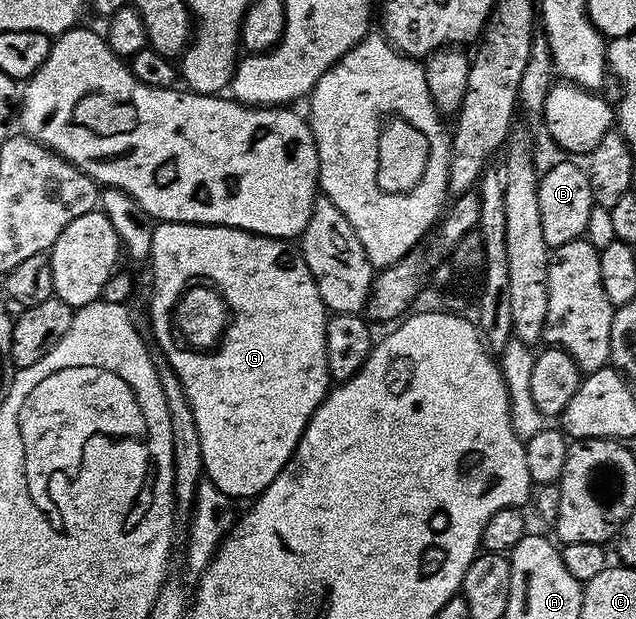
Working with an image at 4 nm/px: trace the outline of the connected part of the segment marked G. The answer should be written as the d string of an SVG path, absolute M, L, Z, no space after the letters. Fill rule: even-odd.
M156 222L155 232L153 233L153 245L151 246L151 258L149 260L151 266L151 275L155 278L155 288L151 291L151 327L155 330L155 339L158 350L165 353L165 357L169 361L169 365L173 365L173 369L177 373L177 377L181 377L181 385L185 389L185 397L189 397L189 405L193 409L193 421L197 421L197 433L201 433L201 457L203 458L203 469L206 478L210 483L215 485L217 489L234 501L247 499L254 500L263 494L263 490L280 475L283 468L287 466L291 456L295 453L295 446L301 441L303 431L307 427L308 421L313 417L313 413L323 404L323 399L327 396L329 390L329 376L326 363L326 325L329 318L327 306L321 301L321 293L317 293L317 285L313 281L313 273L309 273L309 265L305 265L302 254L298 246L292 245L285 239L271 239L267 235L255 235L252 231L242 231L236 227L212 227L201 223L165 223Z

